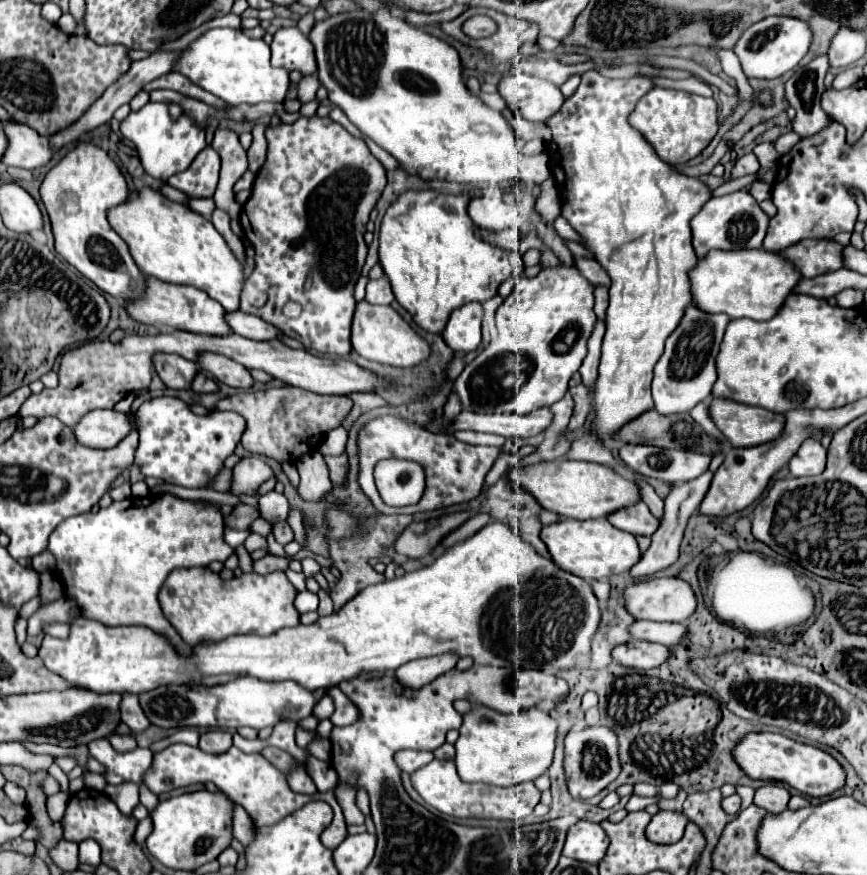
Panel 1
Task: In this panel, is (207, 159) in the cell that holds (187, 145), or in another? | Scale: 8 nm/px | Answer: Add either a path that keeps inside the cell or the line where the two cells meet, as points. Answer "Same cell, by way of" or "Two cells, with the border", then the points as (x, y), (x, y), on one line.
Two cells, with the border (166, 183), (169, 177), (188, 169), (188, 166), (193, 163), (195, 157), (205, 147), (208, 147)

